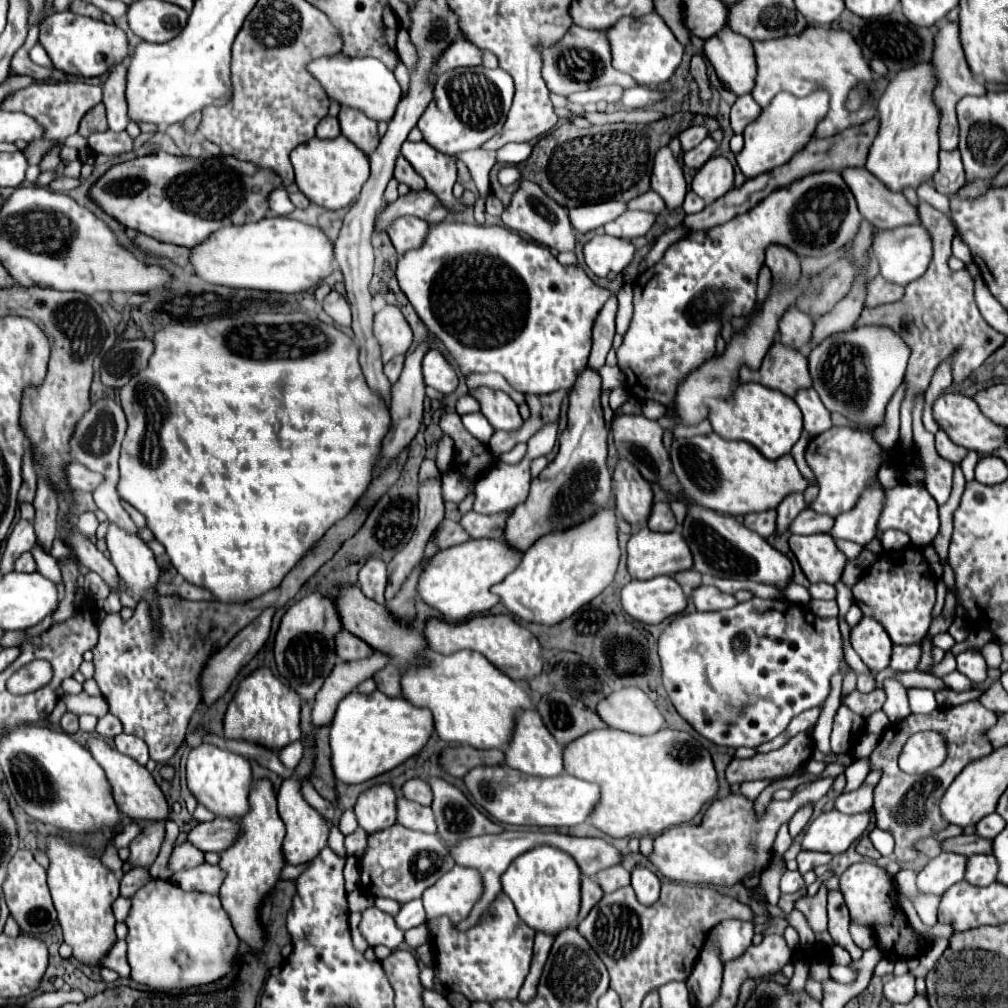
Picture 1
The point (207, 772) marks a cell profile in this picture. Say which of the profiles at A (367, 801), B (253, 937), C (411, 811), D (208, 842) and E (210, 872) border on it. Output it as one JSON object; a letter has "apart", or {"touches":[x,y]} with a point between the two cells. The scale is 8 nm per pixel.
{"A":"apart","B":{"touches":[248,801]},"C":"apart","D":{"touches":[226,818]},"E":"apart"}

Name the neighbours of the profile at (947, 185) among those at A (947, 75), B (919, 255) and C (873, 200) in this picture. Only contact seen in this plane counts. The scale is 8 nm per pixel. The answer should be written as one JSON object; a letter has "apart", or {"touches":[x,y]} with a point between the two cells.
{"A":{"touches":[949,150]},"B":"apart","C":"apart"}

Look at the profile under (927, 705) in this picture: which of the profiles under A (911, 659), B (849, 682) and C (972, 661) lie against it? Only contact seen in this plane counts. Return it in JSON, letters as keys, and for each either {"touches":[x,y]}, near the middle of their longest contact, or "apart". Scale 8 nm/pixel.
{"A":"apart","B":"apart","C":"apart"}

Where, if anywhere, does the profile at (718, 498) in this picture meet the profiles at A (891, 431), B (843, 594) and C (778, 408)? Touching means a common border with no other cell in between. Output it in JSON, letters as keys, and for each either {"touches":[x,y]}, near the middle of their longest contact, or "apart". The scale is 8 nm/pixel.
{"A":"apart","B":"apart","C":{"touches":[750,444]}}

